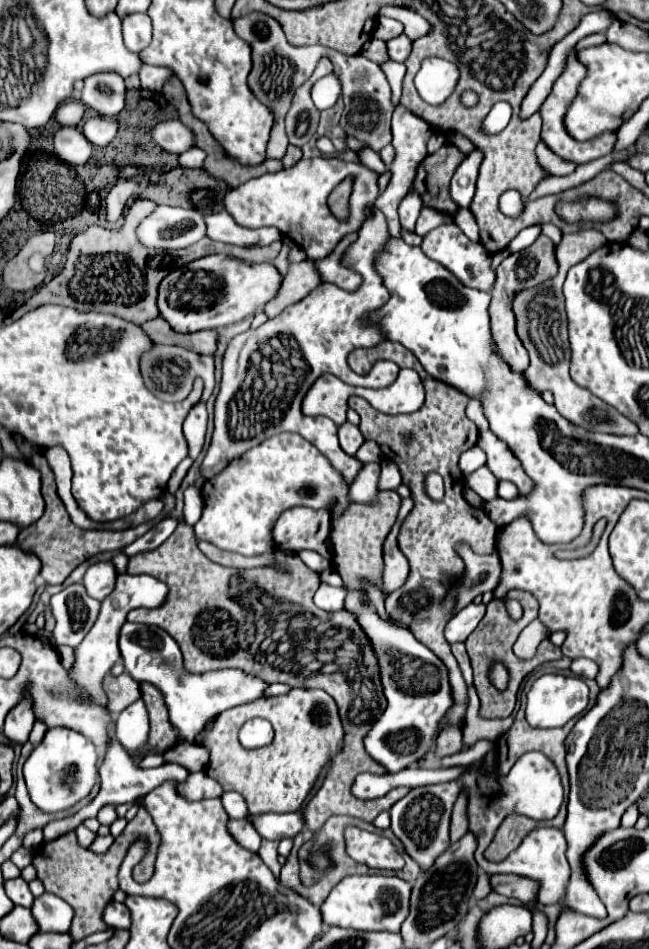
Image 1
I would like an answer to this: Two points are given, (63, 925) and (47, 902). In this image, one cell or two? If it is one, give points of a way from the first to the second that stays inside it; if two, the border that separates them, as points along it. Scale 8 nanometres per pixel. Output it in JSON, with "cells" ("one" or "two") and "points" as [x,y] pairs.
{"cells":"one","points":[[61,909]]}

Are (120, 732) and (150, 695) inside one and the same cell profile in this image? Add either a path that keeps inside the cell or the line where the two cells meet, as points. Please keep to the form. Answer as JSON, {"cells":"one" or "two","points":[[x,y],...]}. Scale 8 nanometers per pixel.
{"cells":"two","points":[[142,697],[145,701],[148,710],[150,724],[150,730],[145,750]]}

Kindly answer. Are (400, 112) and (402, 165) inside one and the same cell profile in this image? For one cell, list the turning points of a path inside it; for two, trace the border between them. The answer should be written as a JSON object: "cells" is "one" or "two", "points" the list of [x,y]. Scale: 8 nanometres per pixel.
{"cells":"one","points":[[397,124]]}

